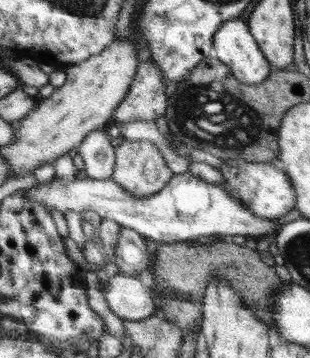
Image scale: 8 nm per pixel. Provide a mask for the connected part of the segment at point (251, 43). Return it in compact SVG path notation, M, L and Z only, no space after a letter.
M241 19L228 20L215 34L212 55L231 70L232 75L245 84L262 83L271 74L267 57Z

